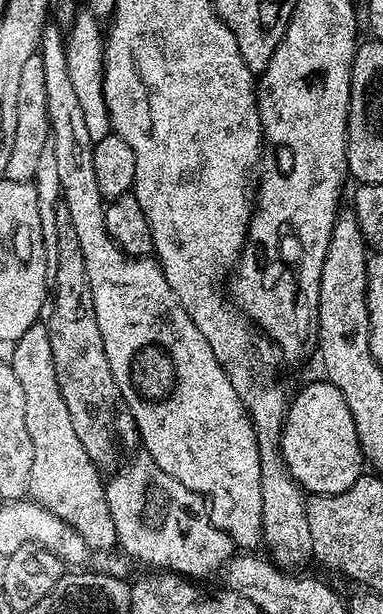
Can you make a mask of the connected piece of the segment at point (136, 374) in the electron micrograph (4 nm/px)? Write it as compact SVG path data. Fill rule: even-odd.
M54 22L48 23L40 36L37 54L41 58L41 66L45 73L45 99L47 109L49 109L49 122L51 123L51 138L49 143L53 146L53 155L57 163L57 175L61 182L61 190L63 191L61 203L69 210L69 220L73 222L73 230L77 233L77 242L81 242L81 254L85 257L85 274L89 274L89 290L93 294L93 314L97 314L97 330L101 330L101 342L105 346L105 358L109 358L109 370L113 370L113 378L117 382L117 386L121 390L121 394L125 398L129 410L133 414L135 425L139 431L142 451L146 455L151 456L153 462L157 466L161 466L161 470L165 470L165 474L169 474L169 478L177 478L177 482L181 482L181 486L185 486L203 497L211 513L211 521L219 530L225 534L229 534L229 538L234 542L236 549L258 549L255 547L260 547L263 544L263 515L261 514L263 499L261 498L259 442L255 439L255 425L252 424L251 418L247 414L247 408L237 394L237 390L233 390L233 382L229 382L227 371L223 369L223 364L217 362L217 354L213 354L213 346L209 346L205 334L201 334L201 330L197 330L193 318L189 318L189 314L181 306L177 294L169 286L169 282L165 278L163 268L160 266L159 261L145 256L130 256L129 254L125 254L117 246L115 239L109 234L109 230L105 226L105 210L107 209L107 204L101 194L101 186L97 186L97 174L93 170L95 141L89 138L89 129L85 126L85 117L81 111L81 102L77 99L73 81L69 78L69 62L65 58L65 45L65 36L59 25Z

